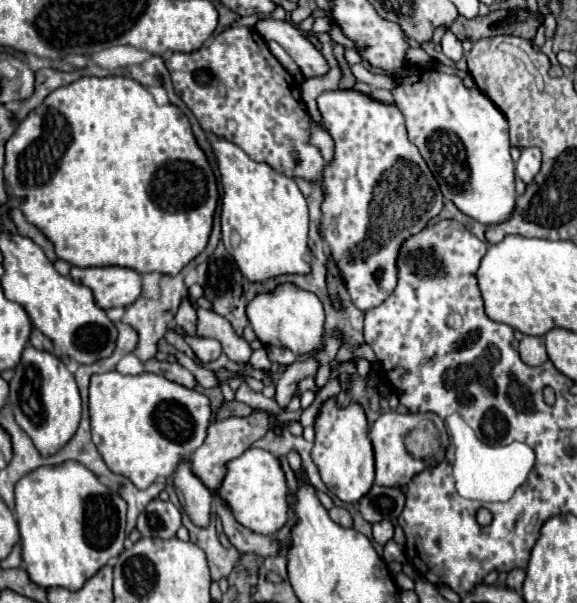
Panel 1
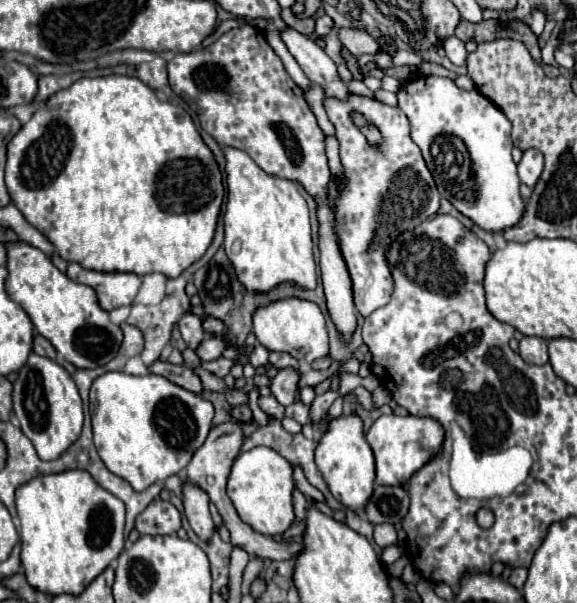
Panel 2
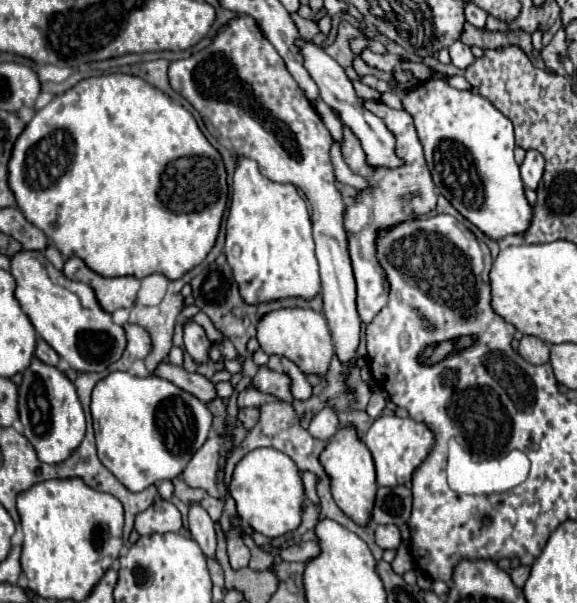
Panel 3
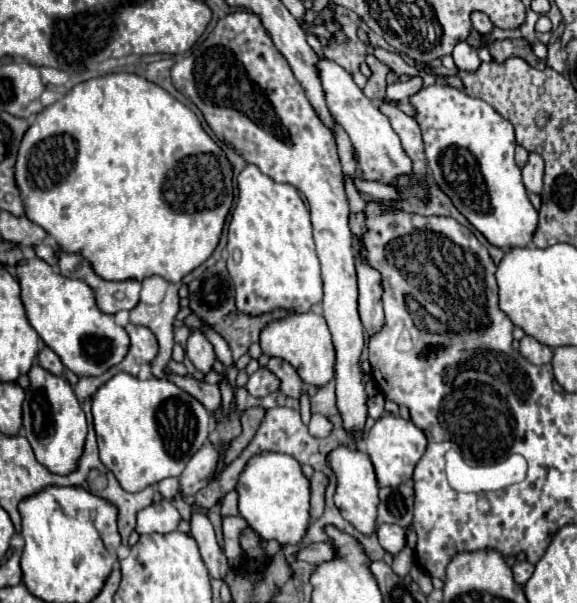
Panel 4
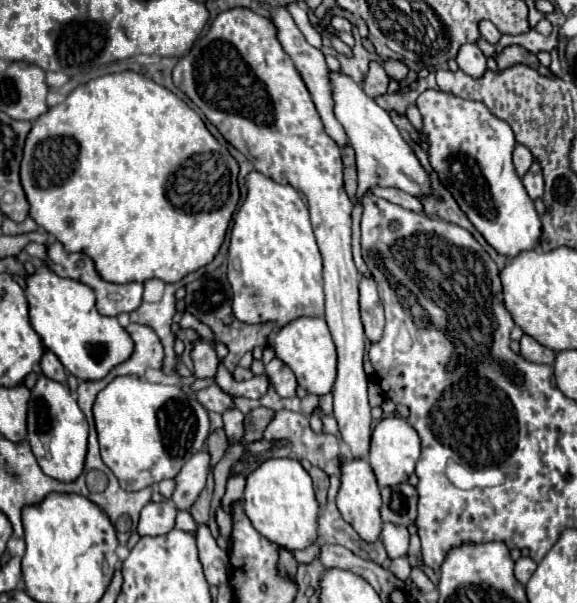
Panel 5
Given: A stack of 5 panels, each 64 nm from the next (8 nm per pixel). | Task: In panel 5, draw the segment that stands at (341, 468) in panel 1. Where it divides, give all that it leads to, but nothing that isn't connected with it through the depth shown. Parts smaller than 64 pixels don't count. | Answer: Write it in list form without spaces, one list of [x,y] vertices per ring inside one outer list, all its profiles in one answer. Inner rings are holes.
[[[344,460],[342,462],[342,486],[338,492],[338,510],[342,518],[358,532],[364,542],[378,542],[380,540],[380,488],[376,484],[374,472],[366,460]]]

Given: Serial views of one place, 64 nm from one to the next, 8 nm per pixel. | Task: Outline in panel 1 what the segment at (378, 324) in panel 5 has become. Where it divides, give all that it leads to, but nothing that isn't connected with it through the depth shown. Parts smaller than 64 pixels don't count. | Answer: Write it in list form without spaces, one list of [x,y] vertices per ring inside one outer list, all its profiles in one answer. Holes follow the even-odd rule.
[[[332,90],[332,92],[324,92],[324,94],[318,98],[318,108],[320,108],[320,112],[322,112],[324,126],[326,126],[328,134],[330,134],[330,136],[334,138],[334,142],[336,142],[334,160],[332,160],[332,164],[326,164],[324,176],[322,176],[322,186],[326,188],[326,198],[324,198],[324,202],[322,202],[322,236],[324,236],[326,244],[328,244],[330,256],[334,258],[336,266],[340,268],[340,274],[342,274],[342,278],[344,278],[344,282],[346,282],[348,296],[350,296],[352,304],[354,304],[356,308],[360,308],[362,312],[368,312],[368,310],[380,306],[380,304],[392,294],[392,290],[396,288],[396,256],[398,256],[400,244],[402,244],[408,236],[420,232],[434,216],[440,214],[440,210],[442,210],[442,192],[440,192],[438,182],[434,180],[430,168],[428,168],[428,172],[426,172],[426,162],[424,162],[424,158],[420,156],[418,148],[408,140],[404,116],[402,116],[402,112],[400,112],[394,104],[382,104],[382,102],[370,98],[370,96],[362,94],[362,92],[356,92],[356,90]]]

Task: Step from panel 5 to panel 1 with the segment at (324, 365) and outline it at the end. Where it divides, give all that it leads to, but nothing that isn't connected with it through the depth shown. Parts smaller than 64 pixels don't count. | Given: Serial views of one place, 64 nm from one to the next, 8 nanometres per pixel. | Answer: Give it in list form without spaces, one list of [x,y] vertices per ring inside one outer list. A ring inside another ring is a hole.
[[[282,284],[272,294],[260,294],[248,304],[248,320],[264,346],[284,346],[296,356],[316,356],[324,350],[324,310],[312,292]]]

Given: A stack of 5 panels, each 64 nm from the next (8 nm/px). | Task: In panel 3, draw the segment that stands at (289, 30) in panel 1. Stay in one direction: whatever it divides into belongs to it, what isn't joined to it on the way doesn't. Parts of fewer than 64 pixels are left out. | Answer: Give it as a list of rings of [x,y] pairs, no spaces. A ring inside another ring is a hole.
[[[300,40],[298,46],[300,46],[300,50],[302,50],[306,70],[310,72],[310,76],[314,78],[314,82],[316,82],[318,88],[320,88],[320,98],[322,98],[332,110],[336,110],[336,114],[340,116],[342,124],[348,126],[348,128],[352,130],[352,134],[356,134],[356,138],[360,140],[362,150],[364,150],[364,154],[366,154],[368,166],[372,166],[372,168],[384,166],[384,168],[392,168],[392,170],[404,166],[404,160],[396,154],[396,138],[394,138],[394,134],[388,130],[388,126],[384,126],[384,120],[382,120],[382,118],[376,118],[376,114],[372,114],[368,108],[364,108],[364,100],[356,94],[354,84],[352,84],[352,80],[346,76],[344,68],[342,68],[334,58],[330,58],[322,48],[318,48],[318,46],[312,44],[312,42]]]

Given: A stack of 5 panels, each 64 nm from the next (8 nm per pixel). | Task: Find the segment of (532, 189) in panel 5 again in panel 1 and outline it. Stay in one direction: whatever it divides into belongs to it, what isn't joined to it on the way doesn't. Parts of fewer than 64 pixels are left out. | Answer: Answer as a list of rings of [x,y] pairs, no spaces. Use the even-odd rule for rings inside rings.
[[[524,148],[520,160],[516,162],[516,176],[520,180],[524,180],[526,184],[532,184],[536,174],[540,172],[540,164],[542,164],[542,154],[538,148]]]

